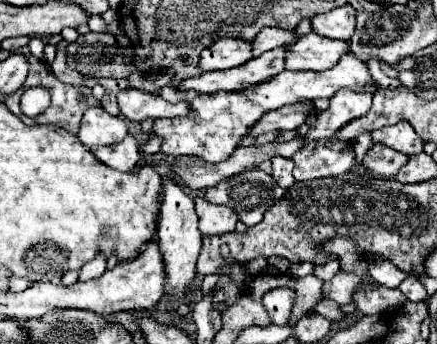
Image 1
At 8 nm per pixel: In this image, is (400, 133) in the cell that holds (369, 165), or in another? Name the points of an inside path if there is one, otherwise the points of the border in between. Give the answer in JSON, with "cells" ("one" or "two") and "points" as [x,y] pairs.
{"cells":"two","points":[[372,146],[377,144],[386,145],[386,147],[389,147],[390,149],[395,149],[400,153],[404,153],[404,155],[407,155],[409,158]]}

